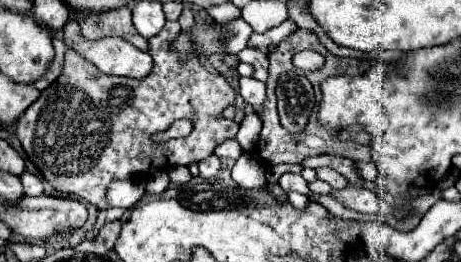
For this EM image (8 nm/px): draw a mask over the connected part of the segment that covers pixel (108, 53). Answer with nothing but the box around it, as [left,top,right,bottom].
[63,18,153,78]

